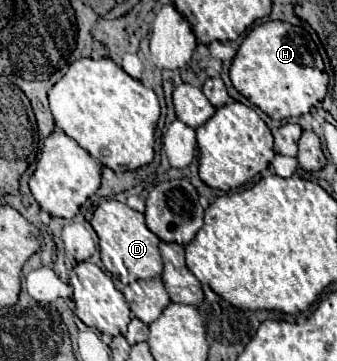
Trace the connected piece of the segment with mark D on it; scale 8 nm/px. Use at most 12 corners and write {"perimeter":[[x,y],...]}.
{"perimeter":[[106,200],[90,224],[123,286],[162,274],[144,214]]}

